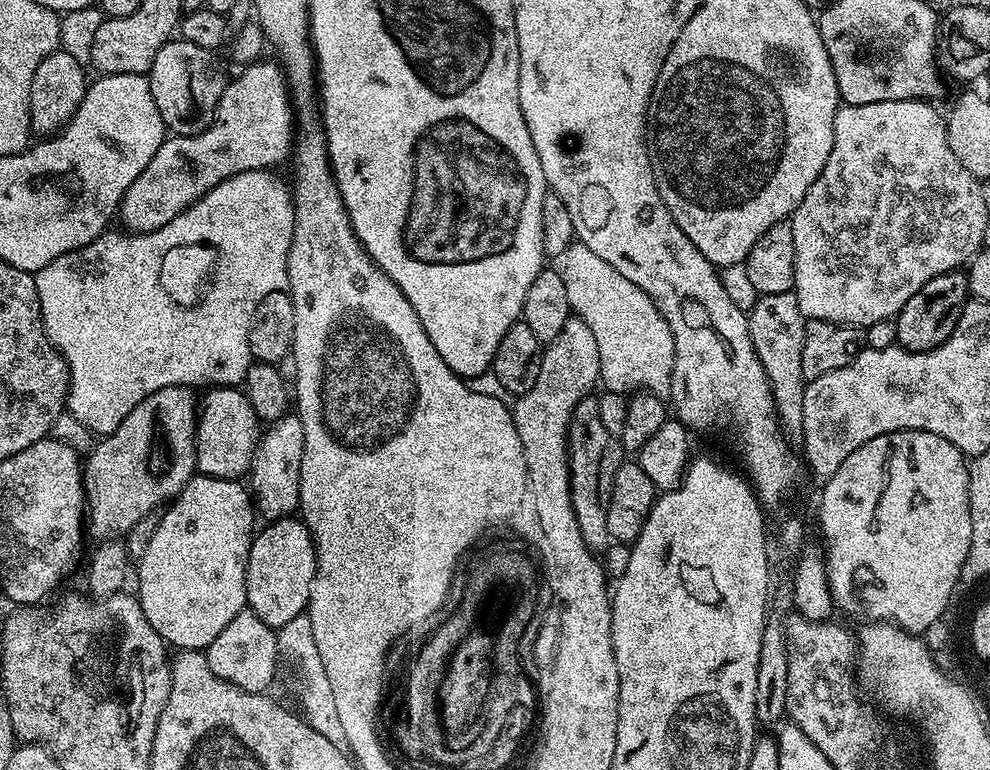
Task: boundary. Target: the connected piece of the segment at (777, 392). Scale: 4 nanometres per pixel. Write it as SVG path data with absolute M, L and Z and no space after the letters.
M795 291L760 296L748 313L750 338L754 342L758 362L762 362L762 370L766 370L766 378L772 384L772 397L776 407L776 418L780 422L780 431L792 442L799 441L804 435L802 398L806 381L802 374L802 346L805 323L806 318L798 306Z

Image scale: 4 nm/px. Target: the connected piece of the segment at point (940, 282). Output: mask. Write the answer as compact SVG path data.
M957 270L930 278L930 282L926 282L926 286L922 286L922 290L918 290L894 318L896 344L908 352L929 352L944 344L946 338L954 334L954 326L958 326L958 318L962 318L962 310L969 299L967 271Z

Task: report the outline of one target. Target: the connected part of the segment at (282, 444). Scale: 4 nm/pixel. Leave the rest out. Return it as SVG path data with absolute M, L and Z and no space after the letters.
M287 414L273 420L263 429L256 442L256 453L252 459L250 492L254 497L254 508L265 517L265 521L280 520L291 516L300 506L300 471L302 470L302 422L299 416Z

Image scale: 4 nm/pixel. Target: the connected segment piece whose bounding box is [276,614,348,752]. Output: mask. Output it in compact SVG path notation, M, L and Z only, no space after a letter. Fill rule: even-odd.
M301 614L290 618L286 626L276 629L276 645L280 648L281 657L292 659L296 672L300 675L300 708L305 720L322 738L327 738L337 750L348 752L346 734L342 730L342 721L338 718L338 709L334 707L334 690L330 690L330 678L326 678L326 666L322 666L322 658L318 654L318 646L314 643L314 630L310 627L310 618Z

